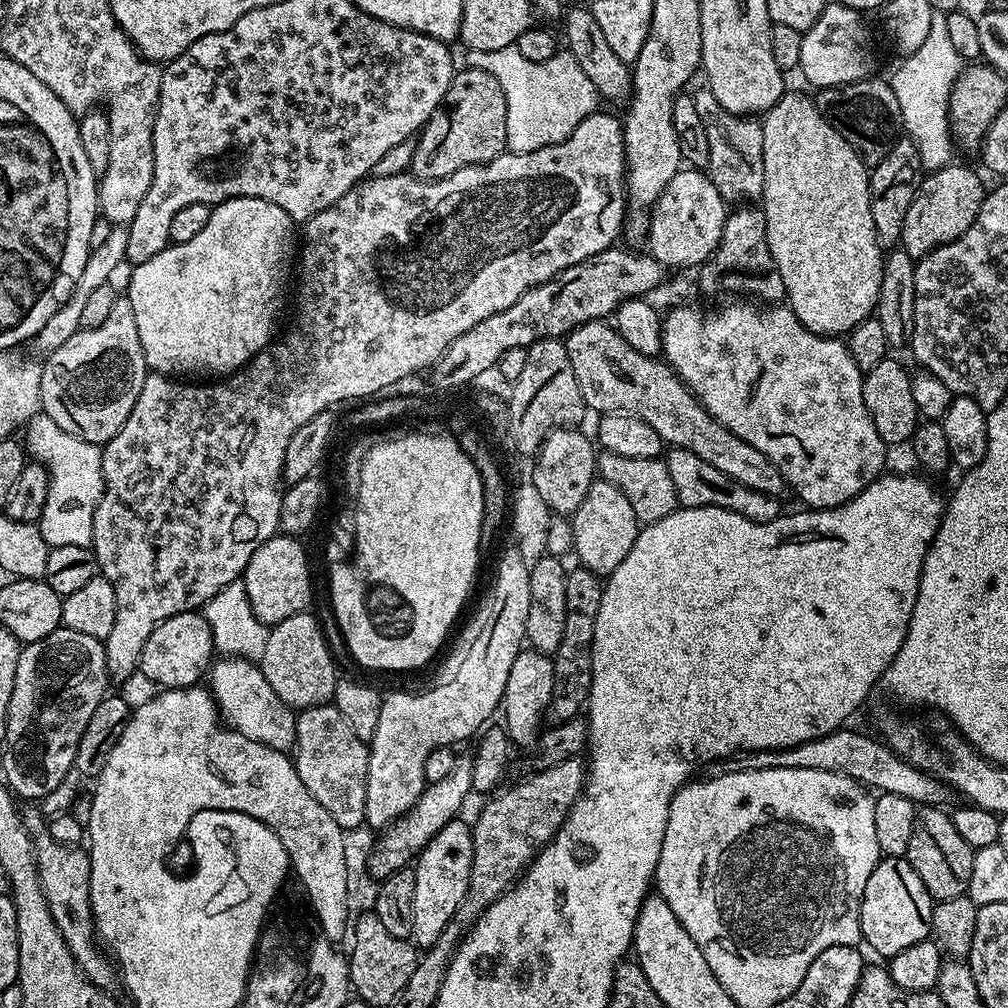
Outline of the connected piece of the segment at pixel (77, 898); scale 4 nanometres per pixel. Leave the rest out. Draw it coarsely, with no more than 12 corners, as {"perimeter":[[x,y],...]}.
{"perimeter":[[35,833],[44,901],[76,967],[117,983],[90,906],[90,858]]}

